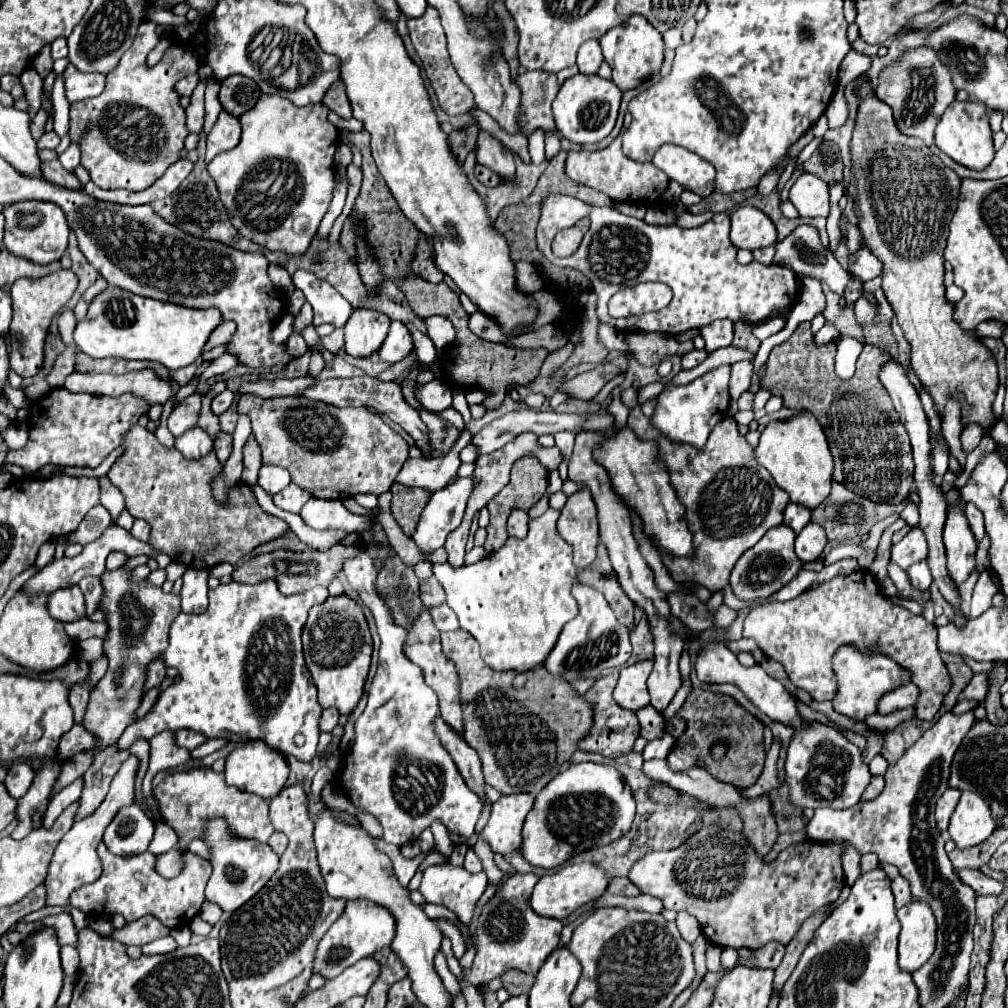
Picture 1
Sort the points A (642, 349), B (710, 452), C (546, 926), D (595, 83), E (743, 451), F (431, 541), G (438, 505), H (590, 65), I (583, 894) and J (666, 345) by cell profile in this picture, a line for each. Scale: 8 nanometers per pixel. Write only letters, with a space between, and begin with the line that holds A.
A J
B E
C
D
F G
H
I

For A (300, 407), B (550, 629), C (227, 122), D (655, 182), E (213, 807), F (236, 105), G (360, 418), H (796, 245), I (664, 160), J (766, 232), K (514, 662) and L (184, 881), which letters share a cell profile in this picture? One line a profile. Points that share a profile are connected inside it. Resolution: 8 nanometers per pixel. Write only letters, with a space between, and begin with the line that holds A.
A G
B K
C
D
E
F
H
I
J
L

